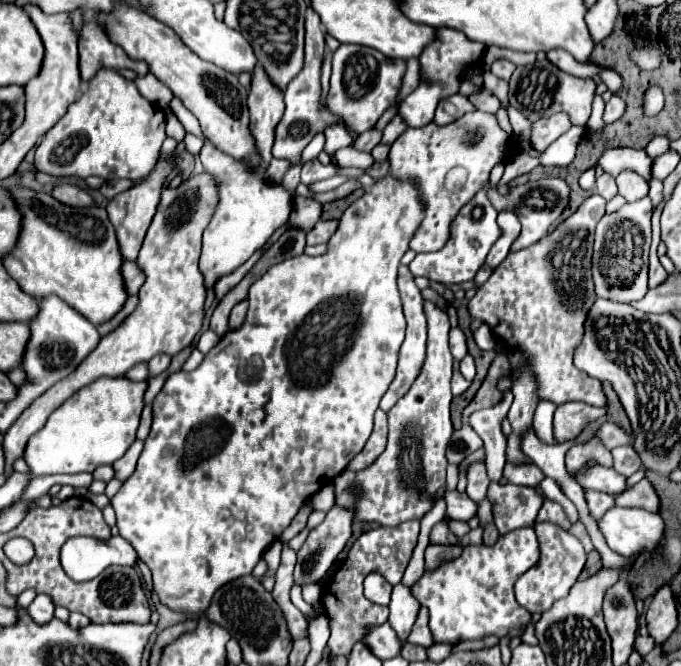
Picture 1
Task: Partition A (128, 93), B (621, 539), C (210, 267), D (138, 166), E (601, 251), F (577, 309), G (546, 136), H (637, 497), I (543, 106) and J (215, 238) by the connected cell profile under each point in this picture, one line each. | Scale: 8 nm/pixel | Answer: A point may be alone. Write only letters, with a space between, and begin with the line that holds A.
A D
B
C J
E
F
G
H
I

